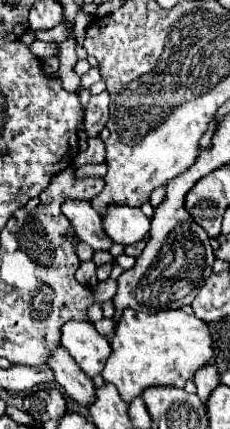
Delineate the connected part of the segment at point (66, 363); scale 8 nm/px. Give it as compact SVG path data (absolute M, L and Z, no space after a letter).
M63 345L55 347L51 355L47 357L47 365L55 371L55 381L61 385L61 389L81 405L93 403L95 397L95 385L85 371L73 363L73 357L65 351Z

